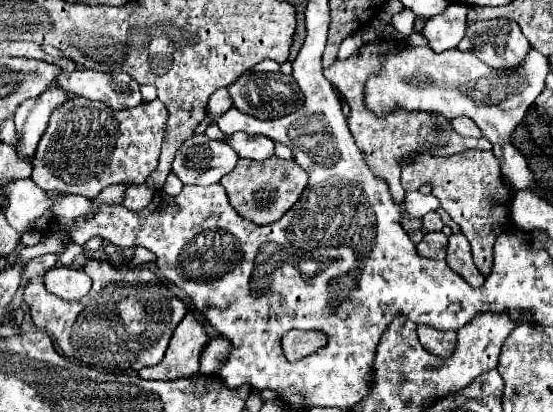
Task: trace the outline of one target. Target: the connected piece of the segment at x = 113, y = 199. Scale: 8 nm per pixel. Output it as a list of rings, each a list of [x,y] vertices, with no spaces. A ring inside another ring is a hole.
[[[118,183],[118,185],[110,185],[106,187],[96,199],[92,199],[92,211],[98,211],[100,205],[122,205],[124,201],[124,193],[132,183]]]

